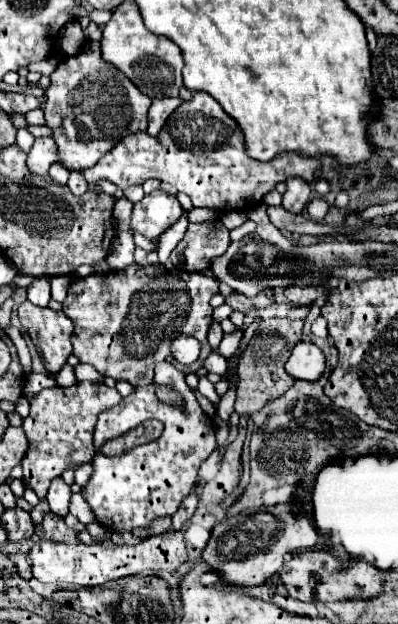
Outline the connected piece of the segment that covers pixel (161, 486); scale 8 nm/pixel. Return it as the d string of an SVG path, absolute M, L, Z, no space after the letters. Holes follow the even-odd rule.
M159 362L155 366L151 386L135 388L133 394L115 404L115 408L107 408L103 410L103 414L99 414L93 434L95 448L99 448L109 438L125 434L127 430L149 418L159 420L165 426L159 440L137 446L115 458L95 454L91 460L93 474L87 486L83 486L81 494L91 506L95 522L103 524L111 532L131 532L133 528L147 528L157 516L173 516L183 498L191 492L197 480L199 464L217 448L213 420L203 414L199 402L195 400L195 394L185 384L183 372L179 372L169 362ZM157 386L167 386L169 390L179 392L179 396L183 396L183 408L179 408L179 404L173 406L161 402L155 394Z

